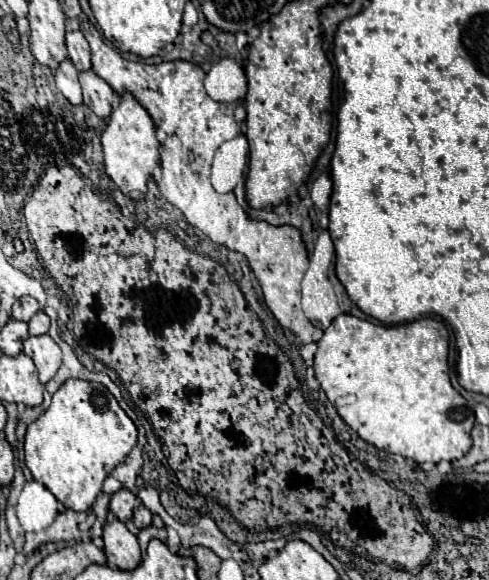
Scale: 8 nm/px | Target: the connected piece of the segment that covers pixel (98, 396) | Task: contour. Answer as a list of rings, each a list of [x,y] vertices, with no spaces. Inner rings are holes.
[[[71,378],[63,382],[59,390],[53,394],[51,406],[35,422],[27,426],[25,464],[31,470],[33,478],[45,484],[65,508],[81,512],[95,502],[97,494],[101,492],[105,476],[109,476],[111,470],[131,452],[135,442],[137,442],[137,428],[131,422],[131,418],[121,410],[115,396],[103,384]]]

